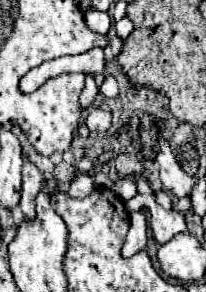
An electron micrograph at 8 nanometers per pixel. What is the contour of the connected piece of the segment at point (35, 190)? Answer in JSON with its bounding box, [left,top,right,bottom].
[19,160,43,218]

